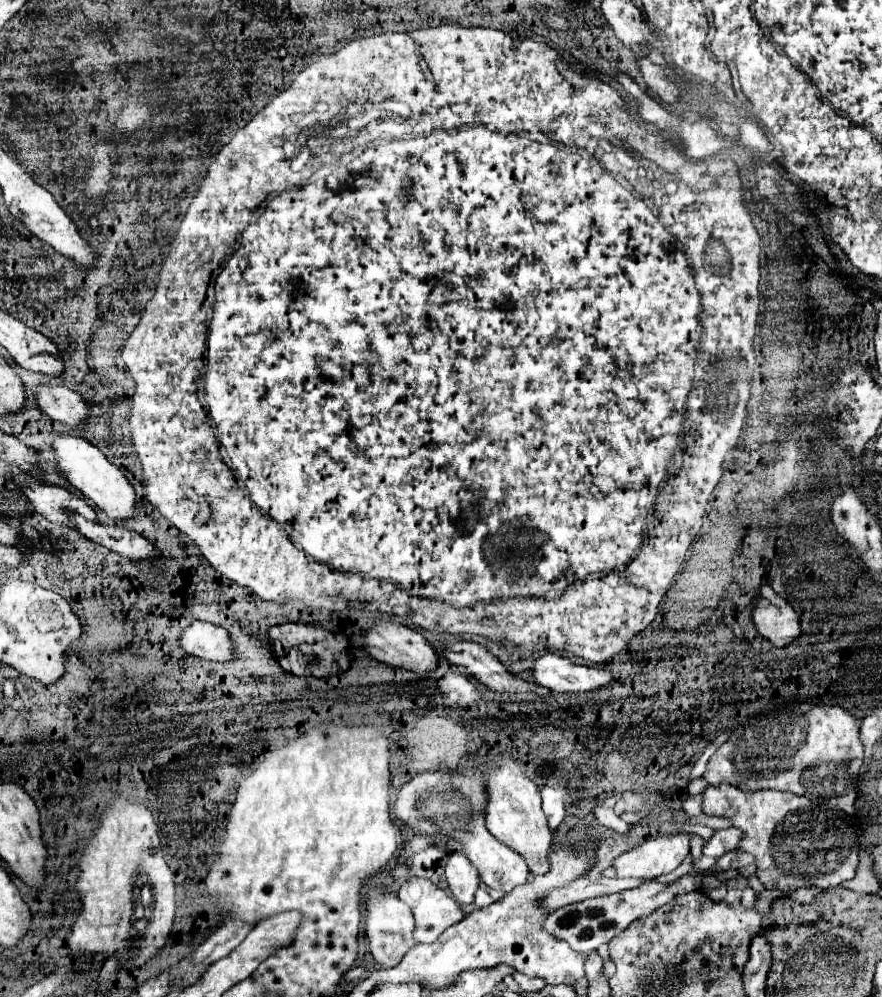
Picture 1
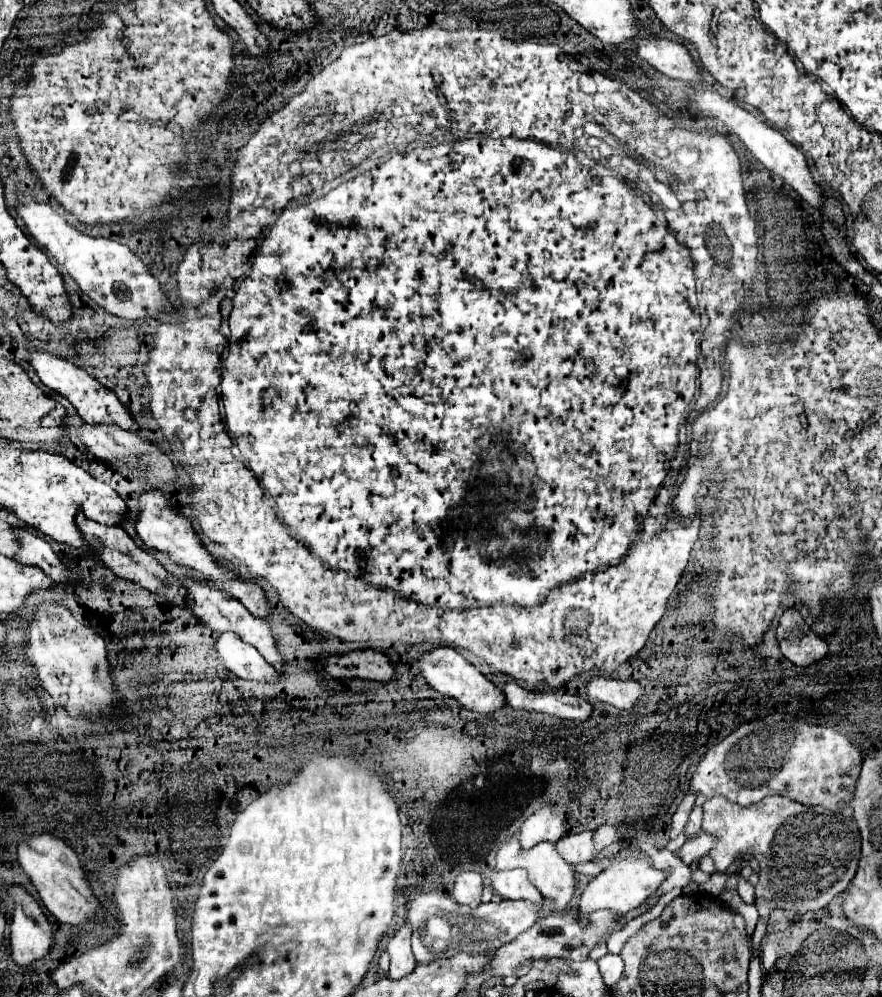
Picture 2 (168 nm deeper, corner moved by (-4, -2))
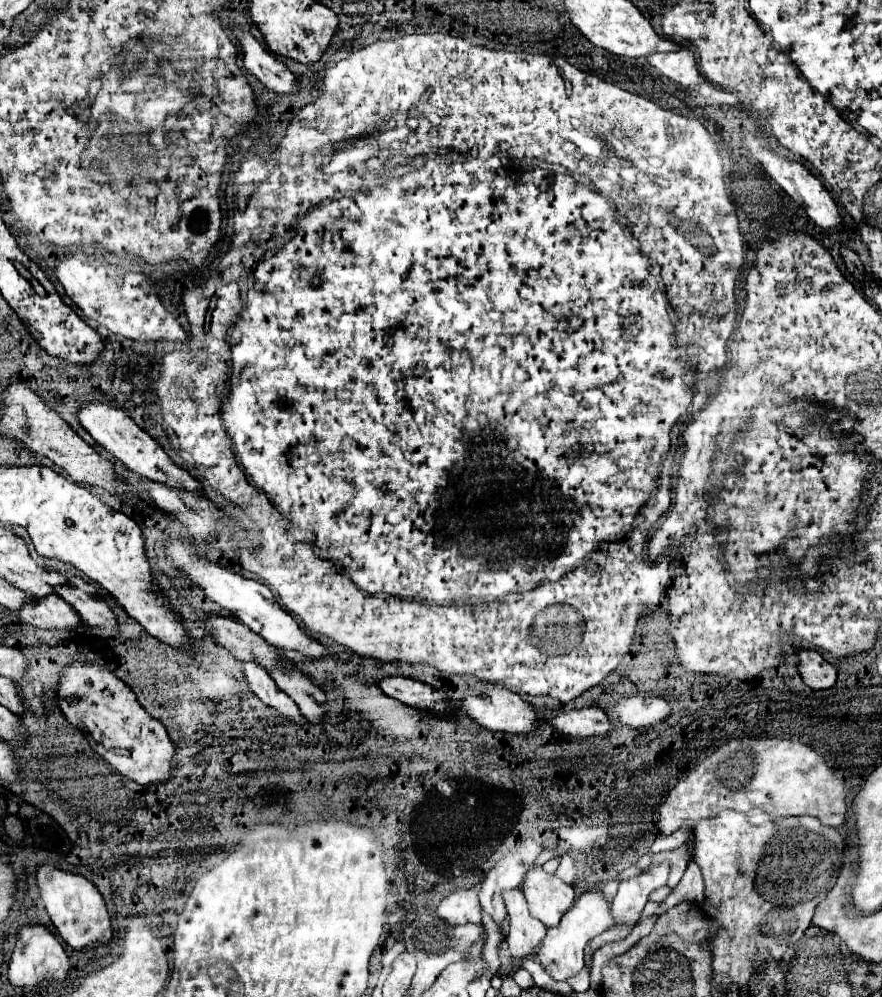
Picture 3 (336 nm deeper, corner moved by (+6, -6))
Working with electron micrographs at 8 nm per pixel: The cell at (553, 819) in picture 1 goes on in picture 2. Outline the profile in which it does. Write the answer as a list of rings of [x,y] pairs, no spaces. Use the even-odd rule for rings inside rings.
[[[544,807],[524,821],[518,839],[522,849],[530,849],[542,841],[556,843],[562,835],[564,835],[564,829],[562,829],[560,817],[556,815],[556,811]]]

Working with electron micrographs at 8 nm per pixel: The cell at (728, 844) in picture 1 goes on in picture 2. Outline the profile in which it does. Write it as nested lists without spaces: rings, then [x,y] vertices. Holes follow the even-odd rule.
[[[700,833],[694,839],[686,841],[684,847],[678,851],[678,859],[682,859],[686,865],[690,865],[694,859],[700,859],[702,855],[706,855],[714,845],[714,837],[708,833]]]

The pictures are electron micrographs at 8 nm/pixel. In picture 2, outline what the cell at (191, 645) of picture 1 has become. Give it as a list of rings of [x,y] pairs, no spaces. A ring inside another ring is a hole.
[[[222,633],[216,643],[222,663],[240,679],[252,679],[260,683],[278,681],[276,669],[252,647],[240,641],[234,633]]]

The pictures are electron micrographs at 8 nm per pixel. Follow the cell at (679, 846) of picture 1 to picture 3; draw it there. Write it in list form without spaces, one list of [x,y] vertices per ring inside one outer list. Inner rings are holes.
[[[588,889],[580,897],[576,897],[574,905],[568,909],[568,913],[562,917],[560,925],[550,927],[538,953],[536,959],[542,963],[542,967],[558,981],[568,979],[570,975],[578,973],[584,965],[584,947],[590,939],[606,931],[610,925],[614,925],[612,917],[612,901],[606,897],[604,891],[600,889]]]

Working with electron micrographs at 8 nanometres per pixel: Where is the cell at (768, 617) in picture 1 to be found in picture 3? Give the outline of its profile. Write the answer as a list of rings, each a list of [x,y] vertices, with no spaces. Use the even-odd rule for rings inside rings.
[[[794,647],[798,657],[798,673],[810,689],[828,689],[836,683],[836,669],[818,651]]]

